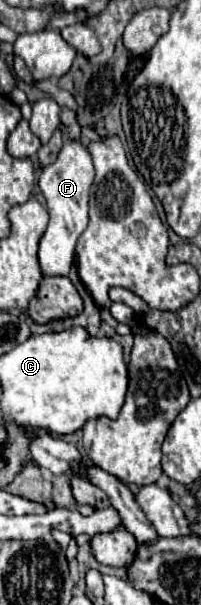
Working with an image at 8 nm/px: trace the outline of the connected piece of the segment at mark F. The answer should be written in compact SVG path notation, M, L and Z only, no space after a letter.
M64 142L58 158L42 168L38 186L46 198L50 222L40 238L38 260L44 276L68 276L74 262L74 248L88 226L88 194L94 180L92 156L82 142Z

